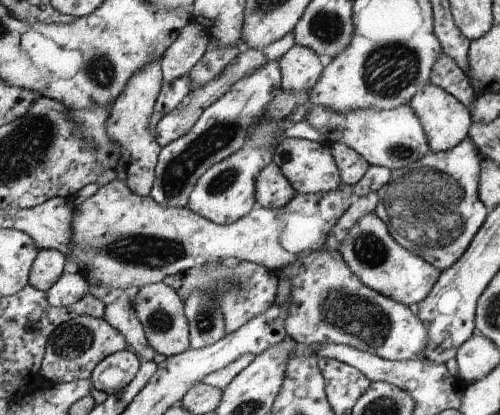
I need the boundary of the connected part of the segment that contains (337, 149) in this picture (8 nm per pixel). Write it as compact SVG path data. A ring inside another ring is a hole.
M339 142L331 144L330 148L336 157L343 182L353 186L365 177L371 165L356 149Z

